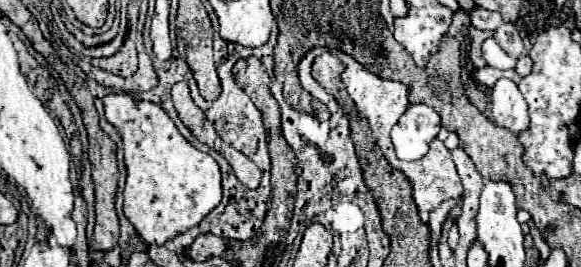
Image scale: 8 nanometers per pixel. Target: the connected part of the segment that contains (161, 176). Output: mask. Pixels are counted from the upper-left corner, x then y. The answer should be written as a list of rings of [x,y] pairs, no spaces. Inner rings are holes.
[[[108,94],[104,98],[106,120],[118,130],[124,142],[124,162],[128,170],[124,186],[124,214],[134,224],[136,232],[146,244],[164,244],[166,240],[176,238],[188,228],[200,224],[200,220],[210,214],[222,198],[222,176],[218,162],[200,150],[196,150],[176,128],[170,116],[162,110],[160,104],[134,100],[130,94]]]

